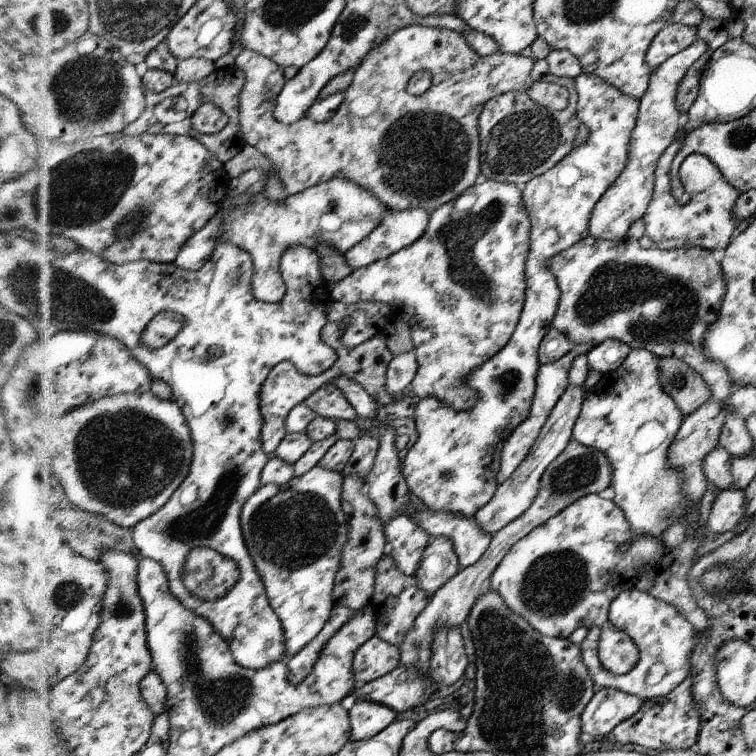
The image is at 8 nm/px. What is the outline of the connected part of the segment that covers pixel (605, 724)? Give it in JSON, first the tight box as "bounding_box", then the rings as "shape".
{"bounding_box":[583,687,642,739],"shape":[[[608,687],[598,690],[583,712],[584,734],[588,734],[589,739],[610,734],[640,710],[642,701],[622,690]]]}

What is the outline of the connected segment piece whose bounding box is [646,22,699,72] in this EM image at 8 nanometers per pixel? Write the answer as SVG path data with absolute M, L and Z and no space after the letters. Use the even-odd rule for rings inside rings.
M668 23L647 50L647 65L654 72L668 58L686 50L690 44L698 41L697 27L680 23Z

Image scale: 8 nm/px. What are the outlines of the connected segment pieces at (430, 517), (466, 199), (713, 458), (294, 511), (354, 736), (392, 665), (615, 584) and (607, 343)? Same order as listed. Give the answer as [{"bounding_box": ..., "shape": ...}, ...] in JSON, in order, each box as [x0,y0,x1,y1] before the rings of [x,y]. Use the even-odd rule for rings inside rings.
[{"bounding_box":[412,510,491,572],"shape":[[[424,510],[412,516],[414,524],[428,532],[432,539],[438,536],[448,536],[455,542],[456,552],[459,557],[459,572],[466,570],[484,556],[484,552],[491,546],[491,534],[486,534],[475,517],[464,518],[462,514],[452,512],[436,512]]]},{"bounding_box":[329,178,531,412],"shape":[[[490,178],[480,179],[458,198],[431,212],[424,234],[412,246],[353,270],[344,279],[329,284],[330,298],[348,306],[356,302],[388,304],[393,316],[410,324],[413,350],[419,364],[410,391],[418,398],[436,398],[456,412],[462,412],[472,408],[478,400],[478,392],[468,386],[468,374],[507,346],[523,311],[530,233],[531,222],[524,206],[522,187]]]},{"bounding_box":[702,444,732,490],"shape":[[[719,444],[702,460],[702,472],[721,490],[732,490],[731,453]]]},{"bounding_box":[243,464,348,661],"shape":[[[318,464],[302,476],[292,477],[286,484],[263,484],[244,506],[243,530],[248,550],[263,576],[272,606],[283,621],[287,661],[323,630],[334,610],[335,578],[343,559],[344,544],[348,542],[348,518],[343,510],[343,477],[342,473]]]},{"bounding_box":[347,698,397,741],"shape":[[[368,698],[356,700],[347,709],[351,718],[351,741],[372,738],[396,720],[397,715],[397,712],[388,708],[388,706],[372,702]]]},{"bounding_box":[352,635,400,682],"shape":[[[374,635],[355,652],[355,659],[352,665],[352,672],[355,673],[354,680],[356,682],[372,682],[394,670],[398,666],[398,662],[400,662],[400,650],[398,650],[398,646],[388,644],[386,640],[380,638],[378,635]]]},{"bounding_box":[488,493,669,675],"shape":[[[591,493],[518,540],[492,573],[488,590],[496,592],[510,612],[549,637],[568,639],[579,628],[599,626],[600,662],[623,675],[636,664],[638,649],[631,638],[610,626],[609,607],[620,592],[635,588],[638,568],[656,567],[669,551],[663,540],[636,536],[615,501]],[[622,544],[628,545],[626,552],[620,550]]]},{"bounding_box":[586,340,634,374],"shape":[[[604,340],[603,343],[595,345],[586,355],[590,370],[596,370],[604,374],[615,371],[623,363],[630,362],[634,352],[632,346],[618,342],[618,340]]]}]

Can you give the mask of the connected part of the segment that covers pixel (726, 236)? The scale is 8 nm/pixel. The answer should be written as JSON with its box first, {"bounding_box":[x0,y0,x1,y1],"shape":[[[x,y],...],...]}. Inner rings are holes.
{"bounding_box":[643,136,741,252],"shape":[[[684,136],[674,140],[656,164],[652,200],[643,216],[646,222],[645,234],[650,236],[654,245],[662,250],[694,247],[704,248],[710,252],[722,250],[728,247],[731,238],[740,229],[738,220],[732,216],[732,212],[741,194],[726,182],[723,174],[709,158],[695,154],[688,156],[679,171],[683,188],[690,193],[690,202],[686,206],[680,206],[671,192],[671,163],[675,160],[675,154],[682,148],[682,142]]]}

